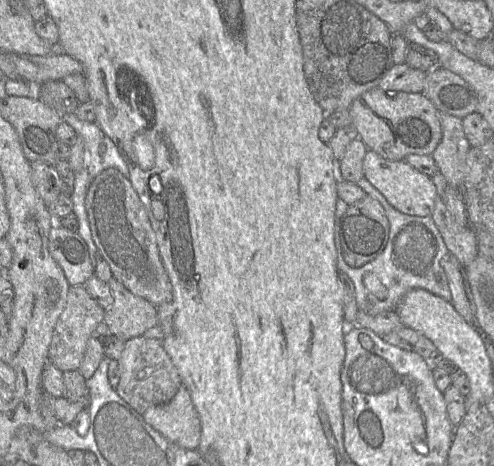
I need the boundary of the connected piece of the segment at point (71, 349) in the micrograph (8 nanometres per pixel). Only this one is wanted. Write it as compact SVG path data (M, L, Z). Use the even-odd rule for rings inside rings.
M70 286L63 312L53 330L48 353L48 363L60 371L78 370L86 344L96 327L104 320L105 310L89 295L83 286Z

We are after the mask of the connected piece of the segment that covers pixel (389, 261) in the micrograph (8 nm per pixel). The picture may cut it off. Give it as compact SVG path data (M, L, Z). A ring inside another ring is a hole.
M364 177L358 181L358 186L368 195L380 202L389 221L389 236L382 253L362 267L353 268L344 261L340 244L340 220L348 208L343 200L338 198L335 210L334 244L337 253L337 268L346 274L354 284L356 304L359 311L376 315L384 311L395 311L402 297L411 289L424 289L451 302L451 291L448 285L441 260L450 254L444 240L431 216L419 217L404 214L392 207L383 195ZM367 273L374 273L387 290L384 299L378 299L364 285L363 278Z

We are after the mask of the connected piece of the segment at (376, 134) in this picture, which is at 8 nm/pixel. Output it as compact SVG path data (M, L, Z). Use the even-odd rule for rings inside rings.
M379 86L372 88L359 97L357 97L349 107L349 113L351 116L351 125L356 128L359 133L359 138L364 142L368 149L375 151L384 159L388 159L390 161L405 161L405 158L408 155L416 154L416 155L432 155L438 146L441 138L442 138L442 129L439 118L439 111L435 108L432 102L423 94L423 93L408 93L408 92L393 92L390 91L388 93L384 92Z

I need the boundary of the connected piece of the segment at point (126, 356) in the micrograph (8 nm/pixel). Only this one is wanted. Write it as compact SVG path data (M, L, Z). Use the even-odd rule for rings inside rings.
M143 336L127 340L118 360L118 367L119 383L116 392L140 415L152 406L168 403L182 385L177 369L163 348L162 340Z

